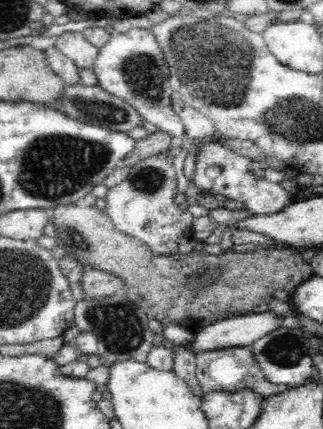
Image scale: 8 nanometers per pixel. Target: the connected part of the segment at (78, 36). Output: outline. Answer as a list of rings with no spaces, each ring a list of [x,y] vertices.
[[[64,32],[55,39],[54,47],[79,69],[94,69],[100,48],[91,45],[83,32]]]

